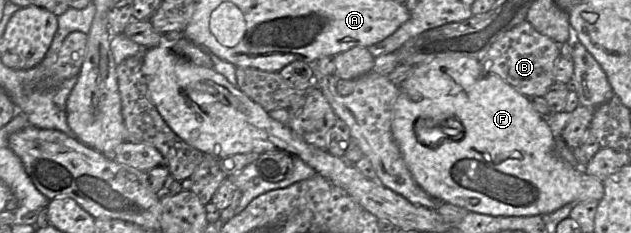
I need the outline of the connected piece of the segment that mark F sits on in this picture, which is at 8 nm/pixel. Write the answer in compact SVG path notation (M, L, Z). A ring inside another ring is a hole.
M467 57L460 58L438 58L429 63L414 67L413 72L400 86L398 97L393 108L391 130L394 140L399 147L405 164L407 165L416 183L429 195L440 199L443 203L450 203L465 208L468 211L491 215L491 216L533 216L551 213L568 203L578 203L587 199L601 200L604 195L604 186L601 180L584 173L583 168L574 168L569 163L557 156L555 152L554 136L543 119L531 106L529 99L516 91L507 82L495 74L484 71L480 63ZM449 118L456 118L457 125L447 123ZM420 120L428 127L442 127L443 133L449 136L463 133L460 140L446 139L437 147L428 147L418 141L416 133L416 122Z

